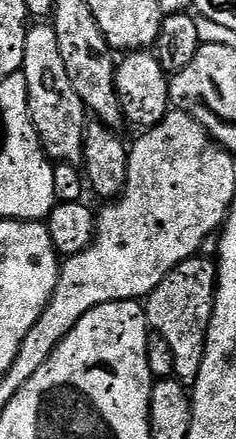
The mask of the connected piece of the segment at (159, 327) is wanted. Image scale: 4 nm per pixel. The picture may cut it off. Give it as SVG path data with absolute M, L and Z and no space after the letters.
M212 258L184 259L176 269L147 297L145 318L156 334L162 335L173 353L176 378L186 385L197 381L201 362L205 357L205 340L209 338L209 322L213 307L189 307L193 299L217 302L217 264Z

